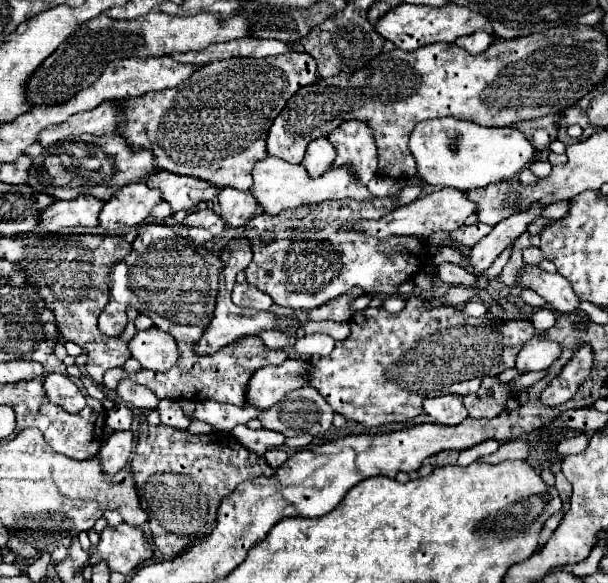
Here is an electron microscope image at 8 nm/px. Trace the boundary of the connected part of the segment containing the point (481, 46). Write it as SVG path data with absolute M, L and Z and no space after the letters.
M473 32L471 36L465 36L465 38L459 38L455 44L471 54L481 54L485 52L493 42L495 42L495 34L489 34L489 32Z

